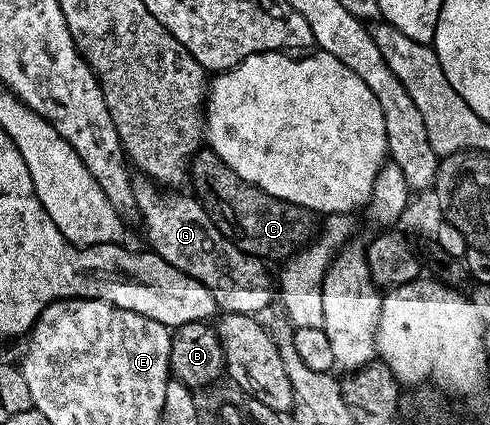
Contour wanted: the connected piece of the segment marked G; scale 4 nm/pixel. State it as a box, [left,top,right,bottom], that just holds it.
[134,181,276,316]

